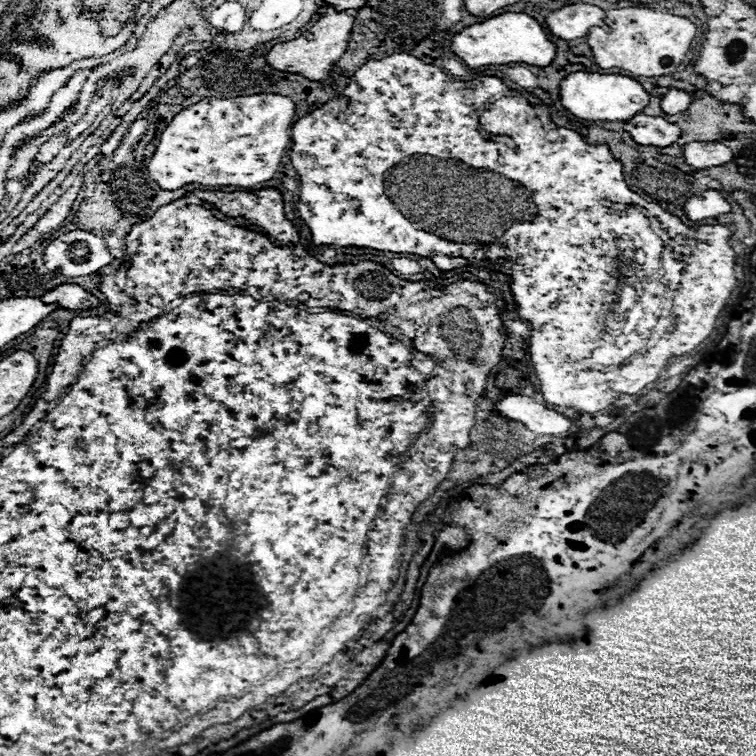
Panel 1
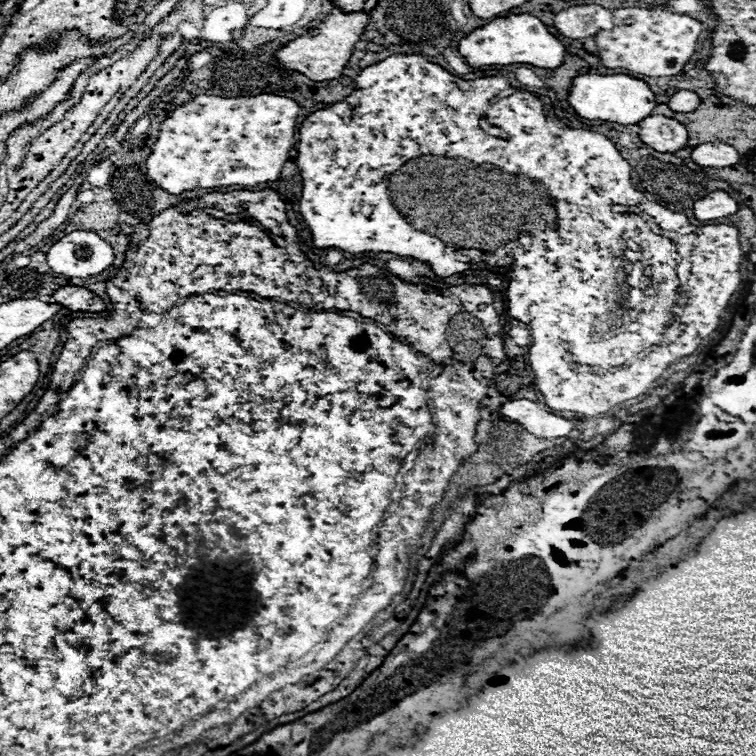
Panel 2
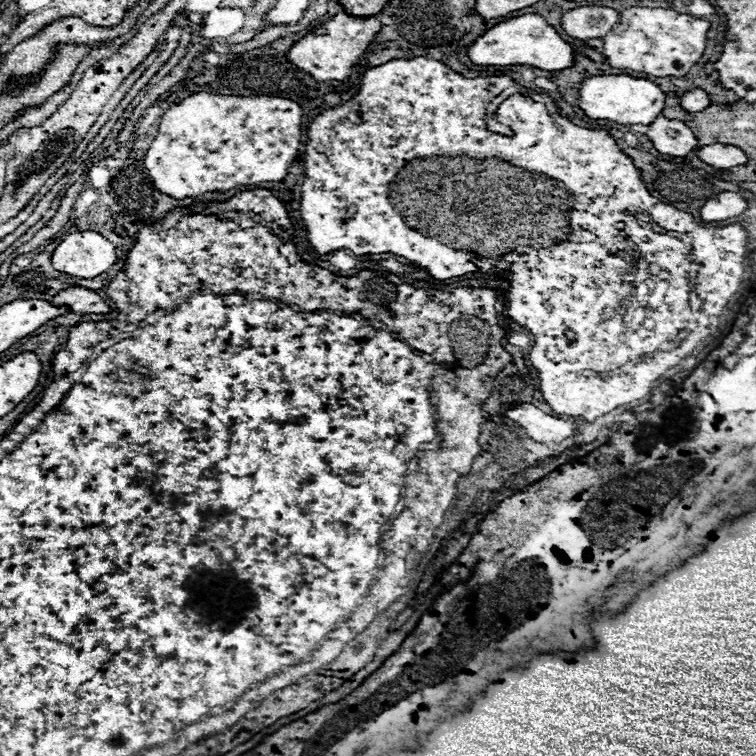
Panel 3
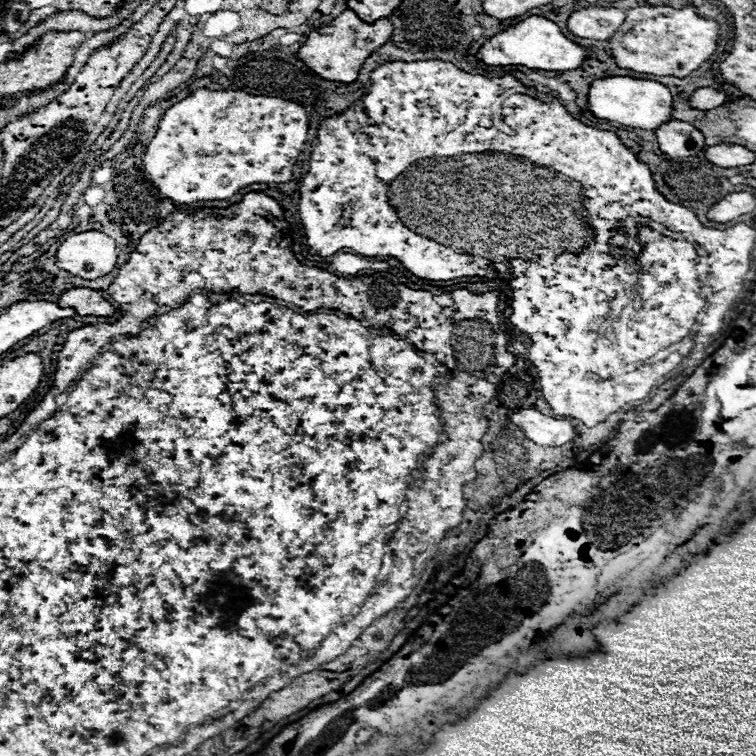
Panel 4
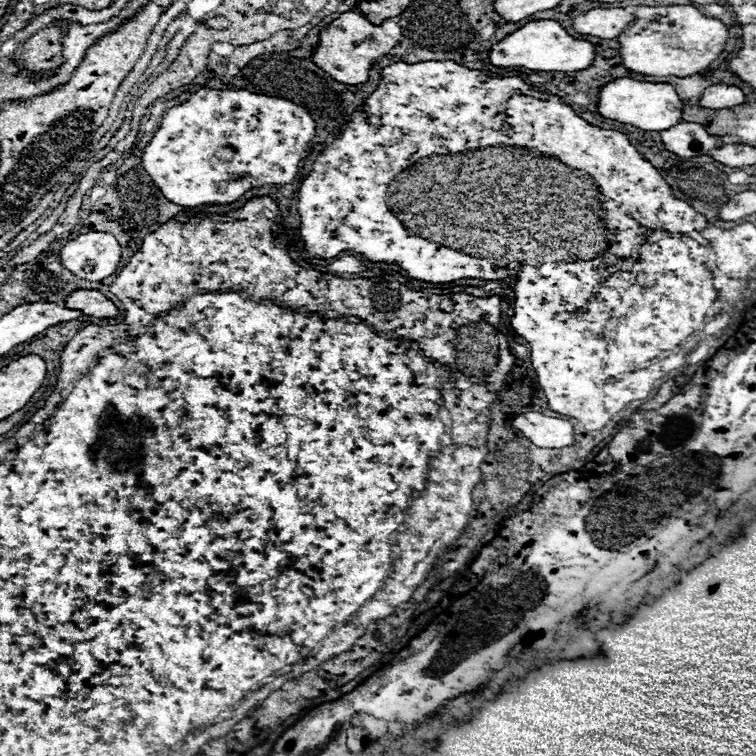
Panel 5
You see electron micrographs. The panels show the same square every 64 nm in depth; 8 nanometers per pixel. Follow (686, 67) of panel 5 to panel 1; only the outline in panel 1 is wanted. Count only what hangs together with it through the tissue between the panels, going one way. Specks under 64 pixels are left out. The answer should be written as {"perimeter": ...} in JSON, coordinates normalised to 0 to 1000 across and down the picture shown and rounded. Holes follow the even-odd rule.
{"perimeter":[[[810,11],[804,13],[799,32],[804,40],[796,34],[780,37],[775,48],[775,58],[783,66],[783,77],[794,90],[823,90],[831,93],[836,101],[881,101],[889,98],[905,79],[907,69],[913,66],[913,56],[921,48],[921,34],[910,24],[899,21],[886,21],[870,13],[860,11]]]}

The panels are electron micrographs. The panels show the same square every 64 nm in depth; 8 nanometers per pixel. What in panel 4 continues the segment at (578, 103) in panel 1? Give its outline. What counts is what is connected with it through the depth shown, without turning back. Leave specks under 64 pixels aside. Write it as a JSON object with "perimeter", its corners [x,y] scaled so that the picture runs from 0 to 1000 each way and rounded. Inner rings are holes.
{"perimeter":[[[804,101],[788,103],[778,116],[778,146],[796,159],[820,161],[836,169],[865,172],[876,161],[886,159],[889,148],[889,124],[886,119],[865,106],[844,106],[833,101]]]}

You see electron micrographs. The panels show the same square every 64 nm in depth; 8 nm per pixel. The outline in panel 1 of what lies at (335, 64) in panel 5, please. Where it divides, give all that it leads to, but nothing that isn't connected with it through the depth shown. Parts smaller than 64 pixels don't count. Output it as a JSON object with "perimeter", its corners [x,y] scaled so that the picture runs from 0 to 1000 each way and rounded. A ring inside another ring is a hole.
{"perimeter":[[[434,8],[429,21],[413,37],[407,37],[407,45],[413,50],[392,50],[392,53],[384,53],[384,56],[365,58],[362,63],[357,63],[352,82],[354,82],[357,90],[370,93],[370,95],[397,98],[407,106],[426,106],[426,103],[434,101],[439,85],[455,71],[466,34],[468,34],[466,21],[460,21],[458,16],[447,16],[439,8]]]}

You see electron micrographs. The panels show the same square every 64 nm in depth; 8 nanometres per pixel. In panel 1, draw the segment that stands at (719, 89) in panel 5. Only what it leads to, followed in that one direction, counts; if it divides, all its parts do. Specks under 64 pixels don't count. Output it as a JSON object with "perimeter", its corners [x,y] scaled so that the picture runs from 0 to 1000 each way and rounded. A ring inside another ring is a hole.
{"perimeter":[[[884,119],[873,132],[876,148],[886,151],[886,153],[889,153],[889,148],[905,148],[905,143],[910,143],[913,138],[915,138],[915,127],[902,119]]]}

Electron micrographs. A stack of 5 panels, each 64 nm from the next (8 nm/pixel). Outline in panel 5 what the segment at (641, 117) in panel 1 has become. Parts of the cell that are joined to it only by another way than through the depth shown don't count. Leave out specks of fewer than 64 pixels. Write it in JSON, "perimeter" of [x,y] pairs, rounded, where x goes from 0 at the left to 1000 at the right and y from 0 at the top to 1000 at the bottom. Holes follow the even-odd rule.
{"perimeter":[[[918,161],[892,164],[889,169],[878,172],[873,177],[873,183],[876,183],[876,190],[884,201],[902,206],[902,209],[931,206],[942,196],[955,193],[952,183],[939,180],[929,164],[918,164]]]}

